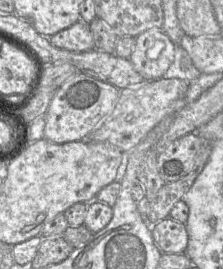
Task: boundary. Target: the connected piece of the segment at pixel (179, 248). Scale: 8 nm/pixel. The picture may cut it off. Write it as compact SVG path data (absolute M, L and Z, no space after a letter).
M168 217L151 226L153 239L162 253L184 253L188 245L186 224Z

